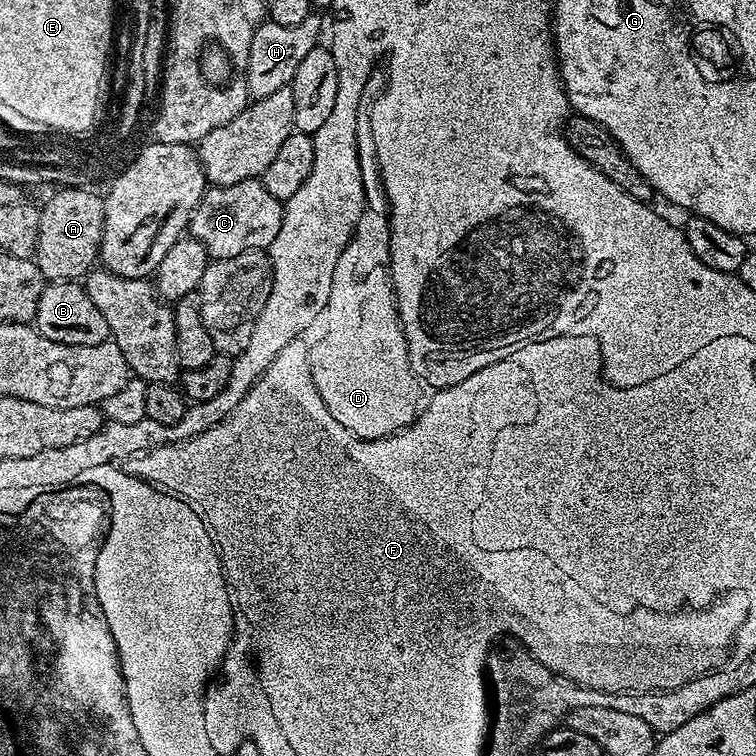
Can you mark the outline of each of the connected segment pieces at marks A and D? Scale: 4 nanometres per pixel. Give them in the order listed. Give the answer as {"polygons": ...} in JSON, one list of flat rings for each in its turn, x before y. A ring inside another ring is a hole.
{"polygons":[[[61,187,40,208,35,262,45,281,83,281,97,267,104,225,104,202,87,187]],[[365,210,336,263,328,305,302,337,310,358,310,374,314,378,314,386,318,386,318,394,322,394,322,402,326,402,326,410,330,410,334,419,360,440,377,440,400,432,415,422,422,407,422,384,411,370,400,312,396,309,396,293,390,271,391,251,389,217,382,212]]]}

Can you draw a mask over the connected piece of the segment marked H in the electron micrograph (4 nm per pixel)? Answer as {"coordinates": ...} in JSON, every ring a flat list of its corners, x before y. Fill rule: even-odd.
{"coordinates":[[319,15,307,16,298,26,278,26,278,22,265,19,265,24,257,23,252,29,252,41,246,59,247,93,252,100,264,100,266,94,274,94,274,90,282,90,291,85,294,70,298,70,302,58,310,54,318,46,316,40,320,36]]}

